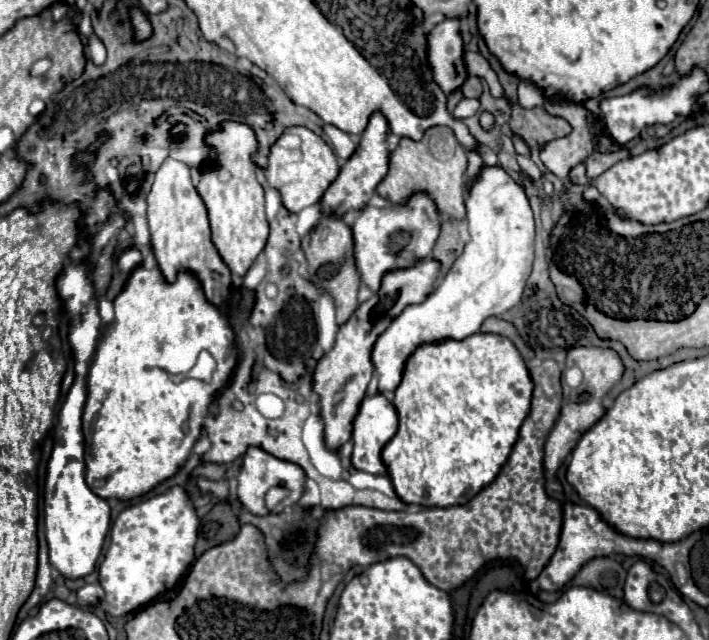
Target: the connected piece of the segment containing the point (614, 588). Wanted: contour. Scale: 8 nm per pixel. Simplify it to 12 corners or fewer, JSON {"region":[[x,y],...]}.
{"region":[[611,558],[589,560],[571,586],[623,598],[625,568]]}

